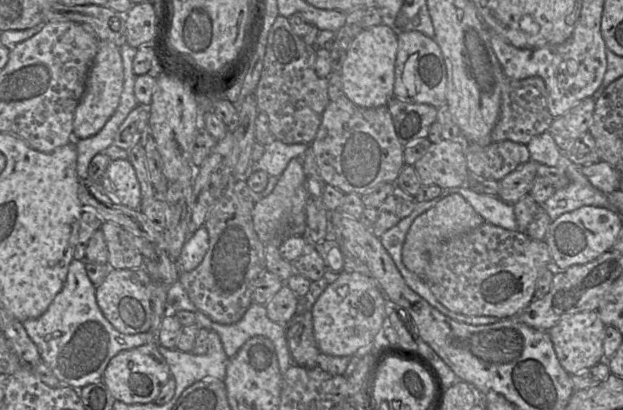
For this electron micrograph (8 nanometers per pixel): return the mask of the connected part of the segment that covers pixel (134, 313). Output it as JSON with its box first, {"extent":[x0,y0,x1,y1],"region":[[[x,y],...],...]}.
{"extent":[95,269,154,334],"region":[[[109,269],[103,283],[95,288],[96,302],[104,317],[123,334],[148,332],[152,325],[151,295],[154,280],[143,269]]]}

